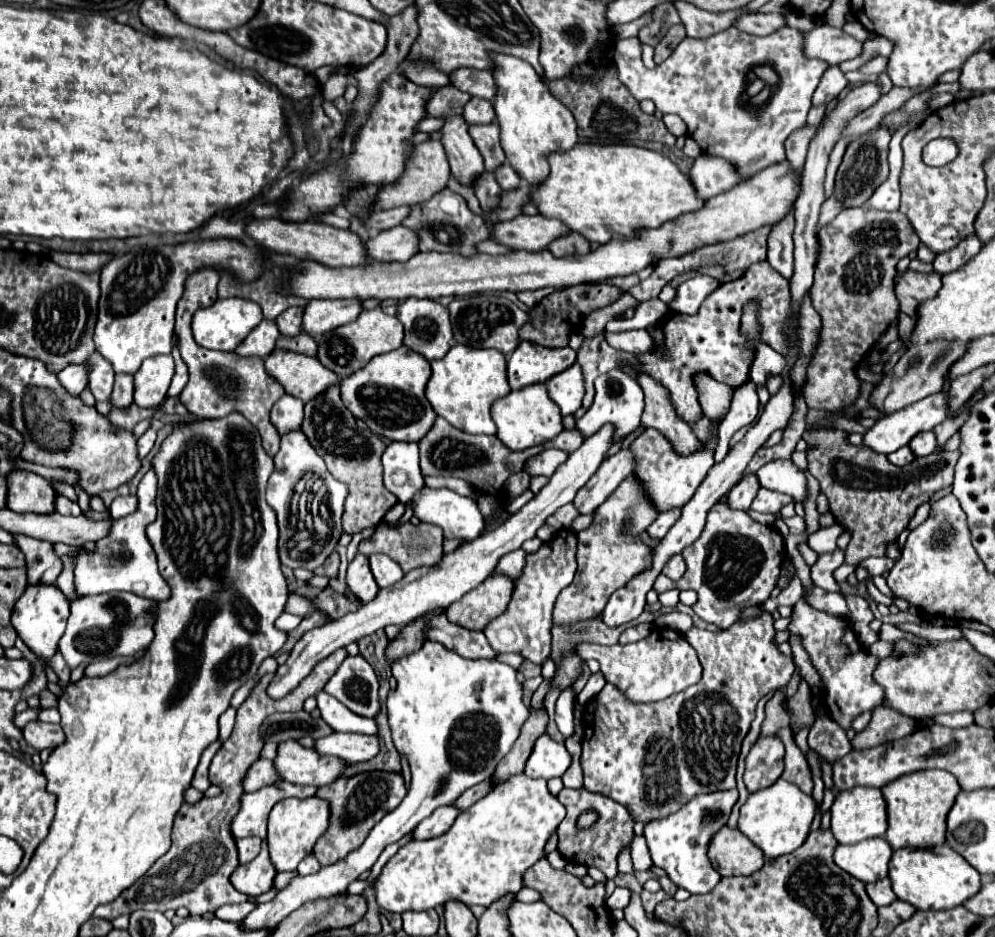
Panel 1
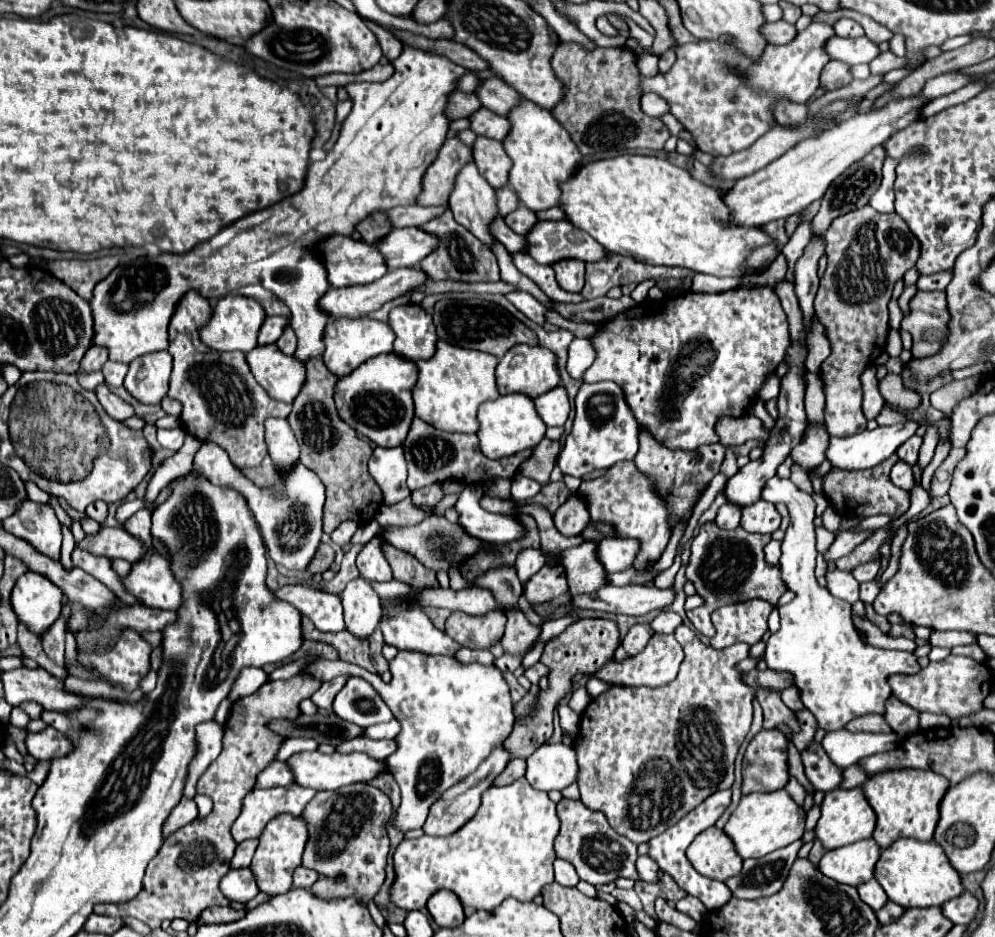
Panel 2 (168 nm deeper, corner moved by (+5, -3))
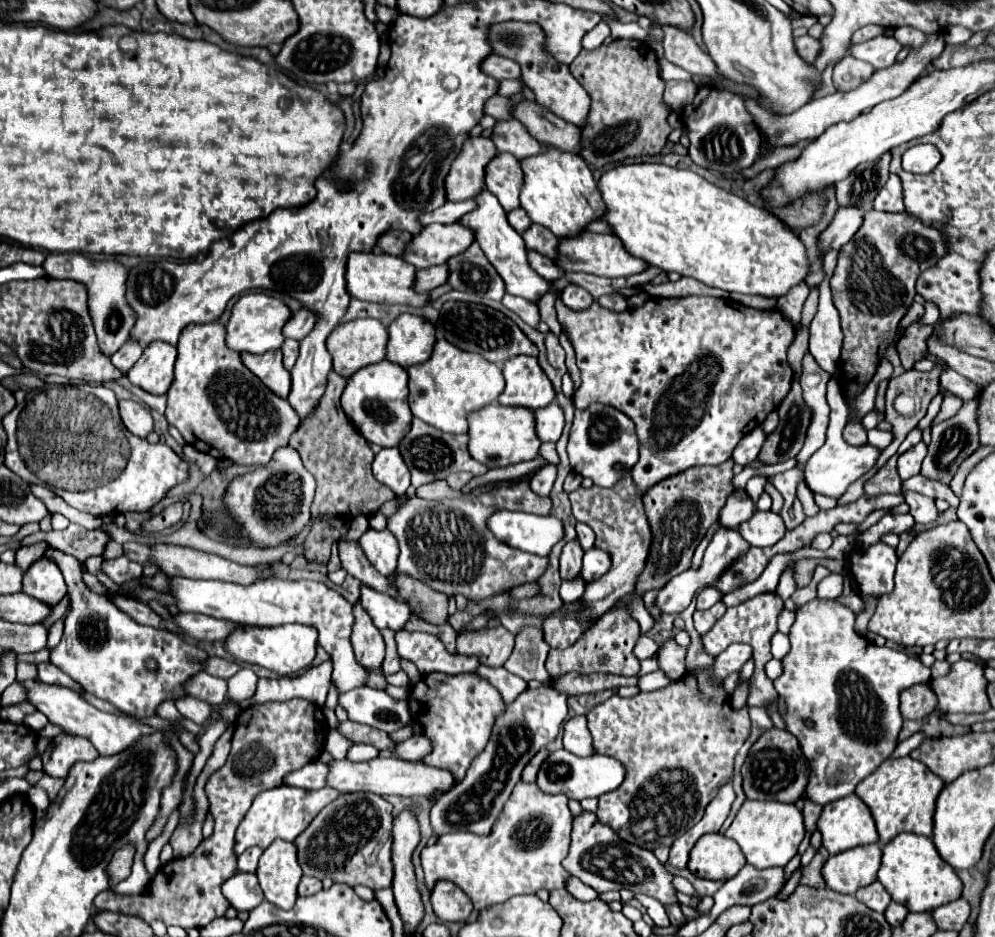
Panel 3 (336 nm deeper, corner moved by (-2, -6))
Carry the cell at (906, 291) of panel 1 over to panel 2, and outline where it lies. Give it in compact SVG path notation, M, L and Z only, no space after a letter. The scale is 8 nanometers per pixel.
M917 291L909 301L909 313L901 321L901 329L913 337L911 353L929 357L941 349L947 337L947 301L945 291Z

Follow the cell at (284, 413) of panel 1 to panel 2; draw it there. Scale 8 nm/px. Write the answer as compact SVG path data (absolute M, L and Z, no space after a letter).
M267 419L265 421L265 435L269 455L275 463L275 469L287 471L299 459L299 443L289 427L287 419Z

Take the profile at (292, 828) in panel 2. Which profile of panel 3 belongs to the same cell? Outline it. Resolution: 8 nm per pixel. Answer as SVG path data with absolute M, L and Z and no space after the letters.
M284 840L272 842L260 856L256 876L264 898L282 910L290 910L296 902L296 888L302 878L296 846Z

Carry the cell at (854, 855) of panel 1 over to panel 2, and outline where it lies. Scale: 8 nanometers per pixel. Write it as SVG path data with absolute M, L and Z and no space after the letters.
M873 839L857 841L853 845L827 851L819 861L819 869L837 883L857 887L873 879L873 869L879 861L879 853L881 849Z

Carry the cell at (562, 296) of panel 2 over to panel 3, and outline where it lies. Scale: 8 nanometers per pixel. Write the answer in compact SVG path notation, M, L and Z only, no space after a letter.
M684 296L648 298L644 306L624 310L622 314L600 308L596 302L588 310L574 312L558 298L556 312L582 372L582 386L574 396L574 406L578 410L588 408L592 402L614 406L636 424L640 460L630 474L640 496L656 482L692 466L726 462L740 438L750 432L752 422L764 422L786 398L792 384L794 374L786 352L796 330L778 310L762 312L730 298Z

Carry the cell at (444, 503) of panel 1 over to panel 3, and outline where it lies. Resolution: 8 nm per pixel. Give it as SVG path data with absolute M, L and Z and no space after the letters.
M500 510L488 518L488 528L502 542L536 556L548 556L564 538L564 526L556 516Z

